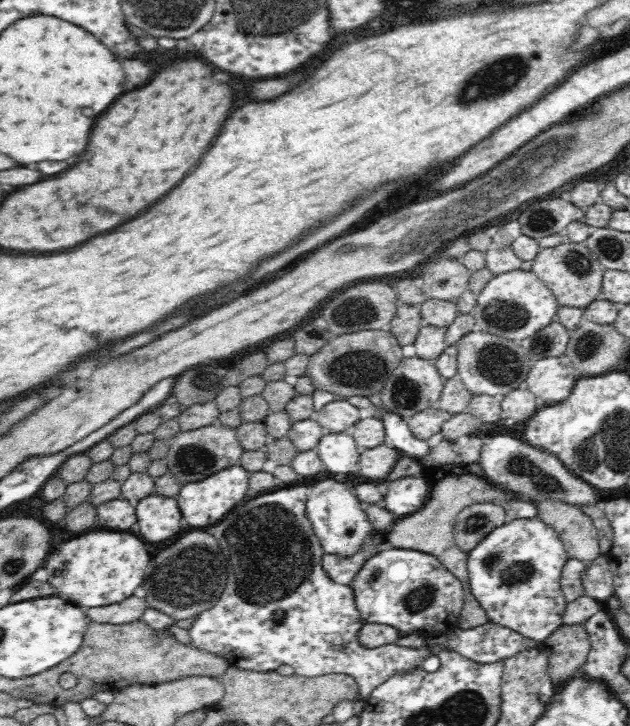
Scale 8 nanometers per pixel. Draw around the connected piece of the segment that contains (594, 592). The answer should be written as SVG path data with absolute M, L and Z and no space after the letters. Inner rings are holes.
M600 555L589 564L586 564L580 583L586 591L586 596L597 601L607 600L609 596L614 595L614 583L612 582L612 573L606 555Z

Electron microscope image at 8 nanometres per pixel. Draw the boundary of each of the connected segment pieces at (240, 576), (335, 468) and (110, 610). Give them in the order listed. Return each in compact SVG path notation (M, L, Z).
M294 486L284 490L277 488L264 496L251 499L242 506L237 505L234 510L225 514L218 526L202 528L218 540L229 560L227 583L216 604L196 616L192 628L188 630L190 642L193 646L217 654L225 658L230 665L244 670L272 672L280 664L288 664L294 668L295 674L304 677L348 674L356 680L360 696L365 700L376 686L380 686L390 676L420 666L428 658L428 646L437 644L445 648L447 635L426 638L426 643L420 649L397 646L394 643L378 649L367 649L358 643L358 632L365 620L356 608L351 585L334 582L322 568L325 552L314 532L312 522L308 522L306 518L308 492L306 486Z
M348 431L323 435L314 450L324 463L325 470L332 474L350 474L358 471L361 449Z
M130 596L130 598L125 598L124 602L94 607L92 610L86 610L85 613L94 622L123 625L140 619L148 607L145 598Z

